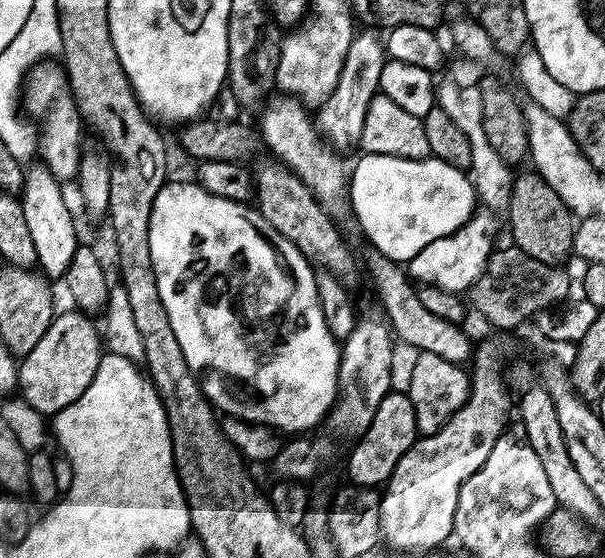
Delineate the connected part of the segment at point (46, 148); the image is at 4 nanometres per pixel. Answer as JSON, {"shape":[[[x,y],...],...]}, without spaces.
{"shape":[[[48,58],[32,65],[26,74],[22,85],[21,104],[28,108],[30,115],[35,118],[44,116],[43,108],[51,108],[51,124],[41,124],[39,133],[38,155],[41,162],[61,182],[74,181],[79,175],[79,164],[75,161],[75,122],[79,119],[78,110],[71,112],[75,99],[67,87],[67,74],[63,71],[62,63]]]}

